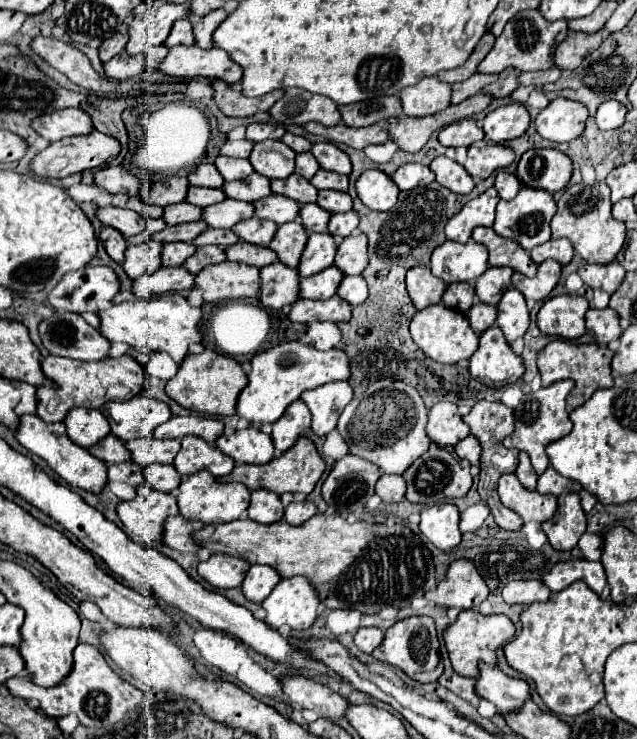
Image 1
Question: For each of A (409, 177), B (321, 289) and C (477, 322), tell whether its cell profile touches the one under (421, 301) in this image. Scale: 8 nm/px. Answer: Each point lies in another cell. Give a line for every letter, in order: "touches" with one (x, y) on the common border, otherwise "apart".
A: apart
B: apart
C: apart

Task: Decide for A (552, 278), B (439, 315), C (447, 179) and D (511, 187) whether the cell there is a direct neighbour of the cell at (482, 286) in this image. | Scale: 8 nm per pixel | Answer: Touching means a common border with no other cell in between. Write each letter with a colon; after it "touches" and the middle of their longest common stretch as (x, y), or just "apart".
A: touches (510, 278)
B: apart
C: apart
D: apart

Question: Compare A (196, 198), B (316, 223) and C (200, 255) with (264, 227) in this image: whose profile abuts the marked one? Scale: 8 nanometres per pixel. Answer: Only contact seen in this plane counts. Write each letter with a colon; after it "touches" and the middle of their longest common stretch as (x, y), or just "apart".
A: apart
B: apart
C: apart

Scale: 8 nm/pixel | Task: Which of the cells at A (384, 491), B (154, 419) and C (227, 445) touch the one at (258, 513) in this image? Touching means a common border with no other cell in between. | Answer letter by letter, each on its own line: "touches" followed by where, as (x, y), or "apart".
A: apart
B: apart
C: apart

